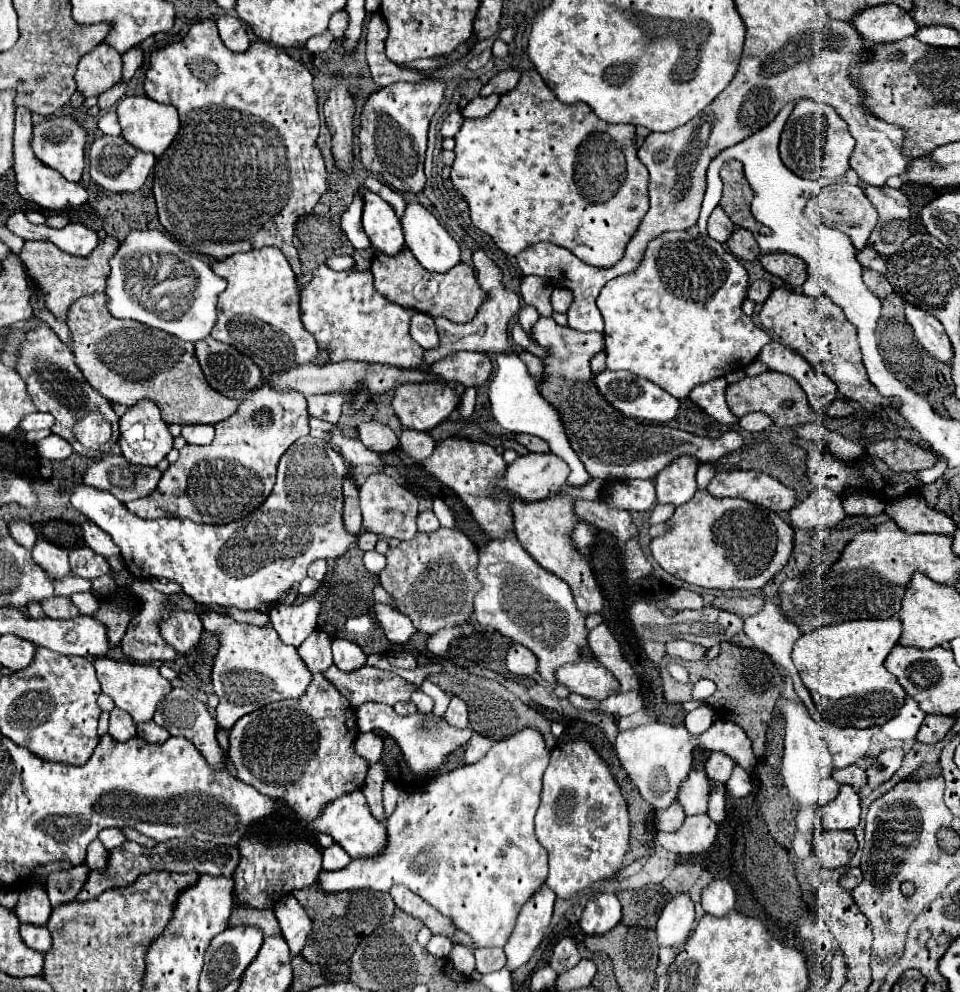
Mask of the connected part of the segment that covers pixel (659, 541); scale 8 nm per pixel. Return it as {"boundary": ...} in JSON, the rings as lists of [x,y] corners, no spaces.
{"boundary":[[[696,491],[686,503],[676,507],[674,517],[666,521],[668,531],[650,541],[652,557],[658,565],[678,579],[706,587],[706,589],[760,589],[764,587],[786,563],[792,553],[794,529],[780,519],[774,511],[764,509],[744,499],[716,499],[708,491]]]}

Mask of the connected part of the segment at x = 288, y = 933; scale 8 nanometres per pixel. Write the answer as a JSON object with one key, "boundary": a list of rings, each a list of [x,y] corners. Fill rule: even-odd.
{"boundary":[[[290,894],[278,902],[274,915],[280,923],[282,935],[290,947],[292,955],[298,955],[306,943],[306,937],[310,933],[310,919],[302,905],[298,905],[296,898]]]}

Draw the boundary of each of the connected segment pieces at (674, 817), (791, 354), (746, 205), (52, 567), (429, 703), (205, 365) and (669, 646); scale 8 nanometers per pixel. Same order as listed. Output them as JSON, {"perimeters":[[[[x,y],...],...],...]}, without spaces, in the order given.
{"perimeters":[[[[674,801],[668,809],[662,809],[662,811],[656,811],[656,829],[658,831],[674,831],[674,829],[680,829],[682,821],[684,821],[684,809],[682,805],[678,805],[678,801]]],[[[772,341],[760,351],[758,359],[766,363],[768,369],[794,377],[804,389],[804,393],[808,395],[810,407],[818,415],[822,415],[826,407],[836,399],[836,385],[828,377],[818,373],[804,357],[800,357],[796,351],[788,349],[786,345]]],[[[740,161],[726,163],[722,167],[720,177],[722,177],[722,183],[724,183],[720,207],[726,211],[730,221],[736,227],[748,229],[756,235],[770,235],[770,229],[764,227],[762,223],[758,223],[750,213],[750,201],[754,197],[754,191],[750,189],[750,185],[744,177],[742,163]]],[[[38,539],[34,545],[34,561],[46,569],[46,573],[52,573],[54,579],[62,579],[70,575],[70,565],[68,565],[68,551],[62,547],[52,545],[46,539]]],[[[414,689],[412,691],[412,701],[414,701],[414,705],[418,707],[420,713],[430,713],[432,707],[434,707],[434,701],[422,689]]],[[[206,337],[206,339],[196,343],[196,359],[198,359],[202,373],[204,373],[206,381],[210,383],[210,387],[216,389],[218,393],[222,393],[224,397],[230,397],[230,399],[244,399],[252,389],[258,387],[258,383],[262,379],[260,367],[250,357],[242,355],[234,347],[220,343],[212,337]]],[[[674,639],[666,643],[666,653],[676,659],[702,659],[706,655],[706,647],[682,639]]]]}

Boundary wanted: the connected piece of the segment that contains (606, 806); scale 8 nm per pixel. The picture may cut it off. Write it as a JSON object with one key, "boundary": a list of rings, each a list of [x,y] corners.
{"boundary":[[[586,741],[562,743],[550,753],[550,765],[544,773],[542,801],[536,813],[536,837],[548,851],[550,873],[546,885],[562,899],[576,895],[596,881],[610,879],[622,867],[624,855],[628,853],[630,845],[628,807],[608,765]]]}

